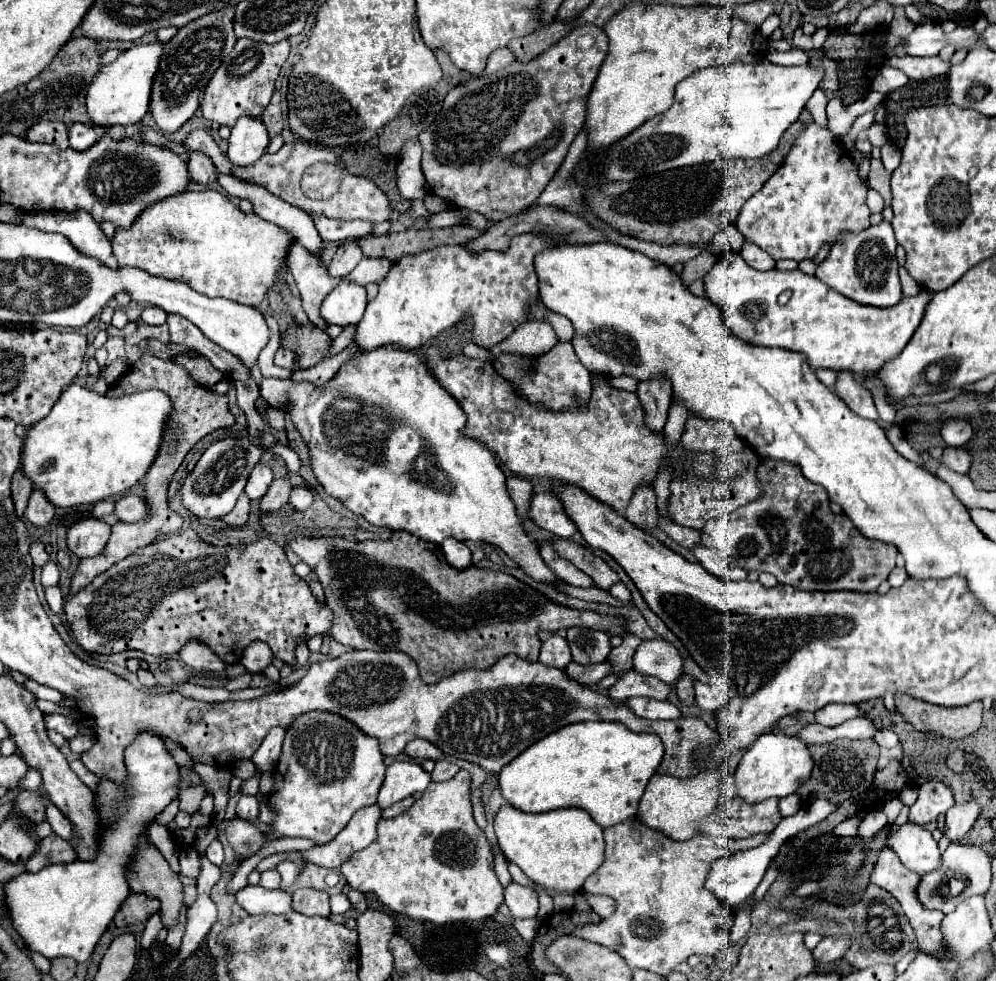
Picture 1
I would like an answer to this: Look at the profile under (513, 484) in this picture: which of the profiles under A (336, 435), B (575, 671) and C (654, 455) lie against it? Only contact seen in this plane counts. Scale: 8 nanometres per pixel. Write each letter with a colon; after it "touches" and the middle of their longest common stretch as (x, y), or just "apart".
A: touches (512, 501)
B: apart
C: touches (521, 476)

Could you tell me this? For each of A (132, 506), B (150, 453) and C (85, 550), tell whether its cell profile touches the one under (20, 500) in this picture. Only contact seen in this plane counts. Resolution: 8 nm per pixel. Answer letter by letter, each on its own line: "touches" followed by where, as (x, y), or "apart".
A: apart
B: touches (27, 475)
C: apart

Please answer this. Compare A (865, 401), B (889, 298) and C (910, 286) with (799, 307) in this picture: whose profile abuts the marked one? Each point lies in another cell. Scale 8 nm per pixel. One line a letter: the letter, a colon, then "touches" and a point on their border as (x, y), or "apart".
A: touches (849, 371)
B: touches (852, 298)
C: touches (913, 294)

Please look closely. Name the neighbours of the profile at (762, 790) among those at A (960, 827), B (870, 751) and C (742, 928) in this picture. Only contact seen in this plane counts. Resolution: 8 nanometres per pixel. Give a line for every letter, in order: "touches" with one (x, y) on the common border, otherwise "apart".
A: apart
B: touches (812, 768)
C: apart

